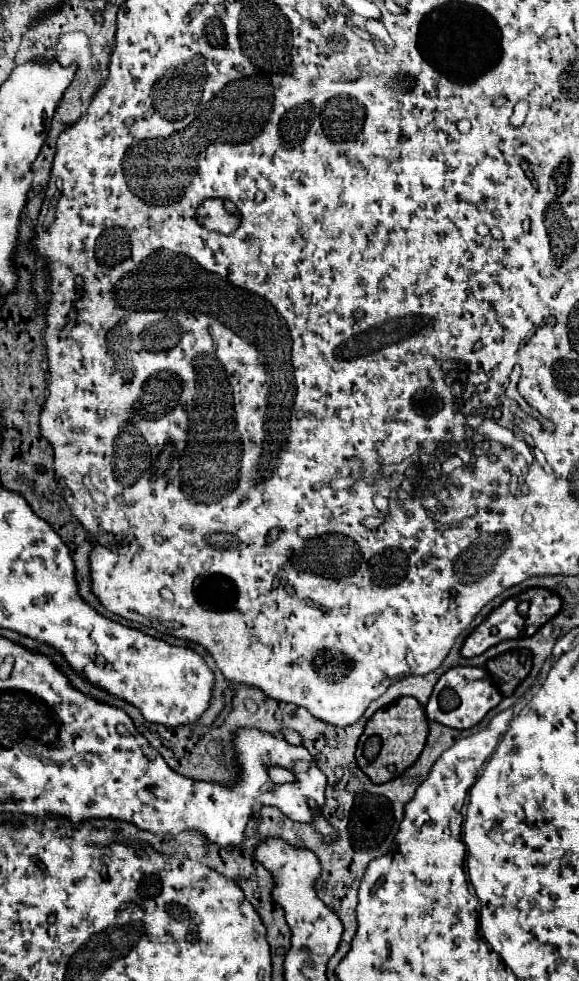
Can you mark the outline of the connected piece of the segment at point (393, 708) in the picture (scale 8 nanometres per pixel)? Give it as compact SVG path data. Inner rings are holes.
M399 697L397 701L393 701L389 707L383 707L379 709L365 725L365 731L363 731L363 737L361 737L361 743L357 745L357 765L361 767L361 771L373 781L373 783L387 783L395 777L399 777L407 767L411 767L417 757L421 755L423 751L423 745L425 745L425 739L427 739L427 729L429 721L425 717L425 707L415 699L415 697ZM373 735L379 735L381 737L381 751L375 759L367 759L365 753L363 753L363 743L373 737Z

